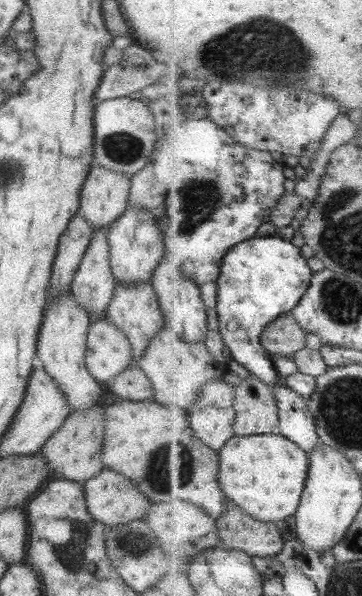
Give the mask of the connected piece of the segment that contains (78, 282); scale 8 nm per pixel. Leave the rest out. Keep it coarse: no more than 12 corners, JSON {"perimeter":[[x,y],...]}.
{"perimeter":[[106,228],[93,230],[70,293],[103,318],[116,282]]}

